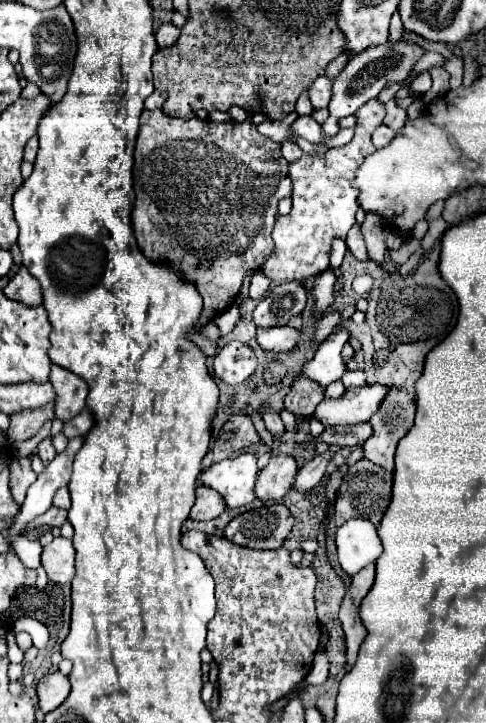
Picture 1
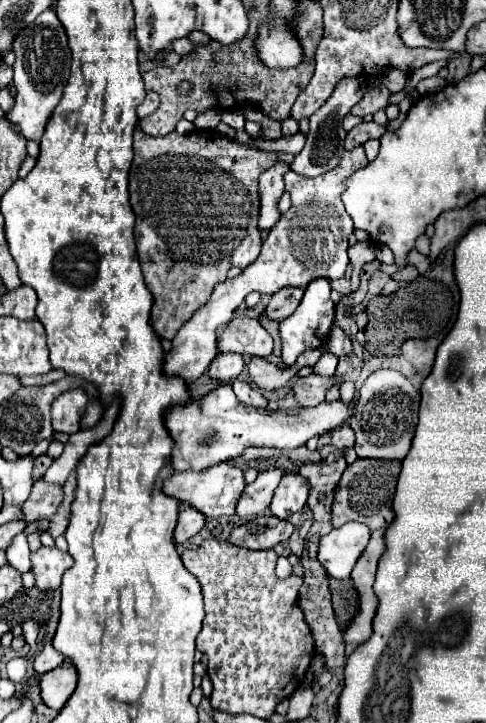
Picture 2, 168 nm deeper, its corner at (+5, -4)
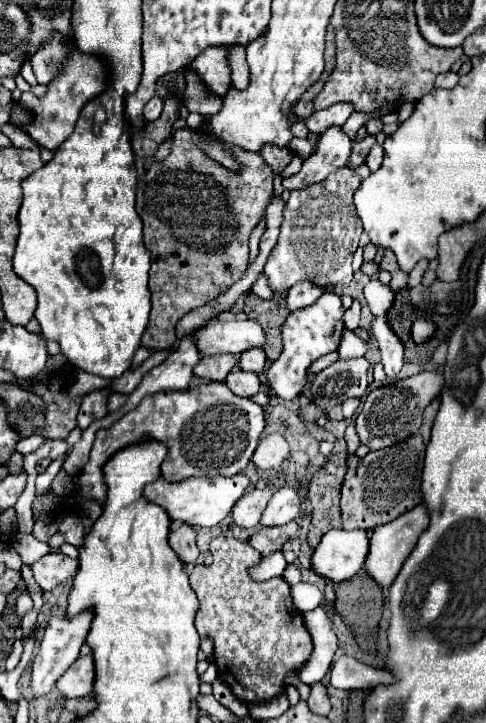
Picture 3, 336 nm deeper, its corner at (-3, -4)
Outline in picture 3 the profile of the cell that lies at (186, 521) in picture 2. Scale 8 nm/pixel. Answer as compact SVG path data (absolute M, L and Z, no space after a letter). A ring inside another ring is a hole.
M186 522L174 524L170 532L170 546L174 548L174 552L182 562L196 564L198 546L196 546L196 530L192 526L188 526Z

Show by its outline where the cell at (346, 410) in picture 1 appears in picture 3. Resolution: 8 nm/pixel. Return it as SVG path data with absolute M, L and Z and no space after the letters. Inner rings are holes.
M222 382L202 384L182 392L158 392L154 396L146 396L136 410L128 412L112 428L98 430L88 464L84 466L82 474L74 478L78 488L78 502L86 498L104 502L106 484L102 466L114 452L128 444L140 442L144 438L166 444L168 456L160 468L166 480L182 480L190 476L234 476L250 462L264 428L264 408L254 400L232 394L232 390L228 390L228 386Z

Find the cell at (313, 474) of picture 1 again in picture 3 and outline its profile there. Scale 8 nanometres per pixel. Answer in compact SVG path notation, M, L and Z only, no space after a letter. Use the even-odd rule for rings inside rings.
M284 486L284 488L276 490L272 500L268 502L260 524L262 526L282 526L282 524L296 520L296 516L300 516L300 512L302 512L302 498L300 498L298 490Z

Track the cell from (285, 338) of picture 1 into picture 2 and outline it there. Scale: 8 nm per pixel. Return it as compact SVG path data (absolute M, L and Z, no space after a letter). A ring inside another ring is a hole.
M240 316L228 322L224 332L218 336L216 348L224 354L234 352L266 358L272 354L272 338L256 318Z

